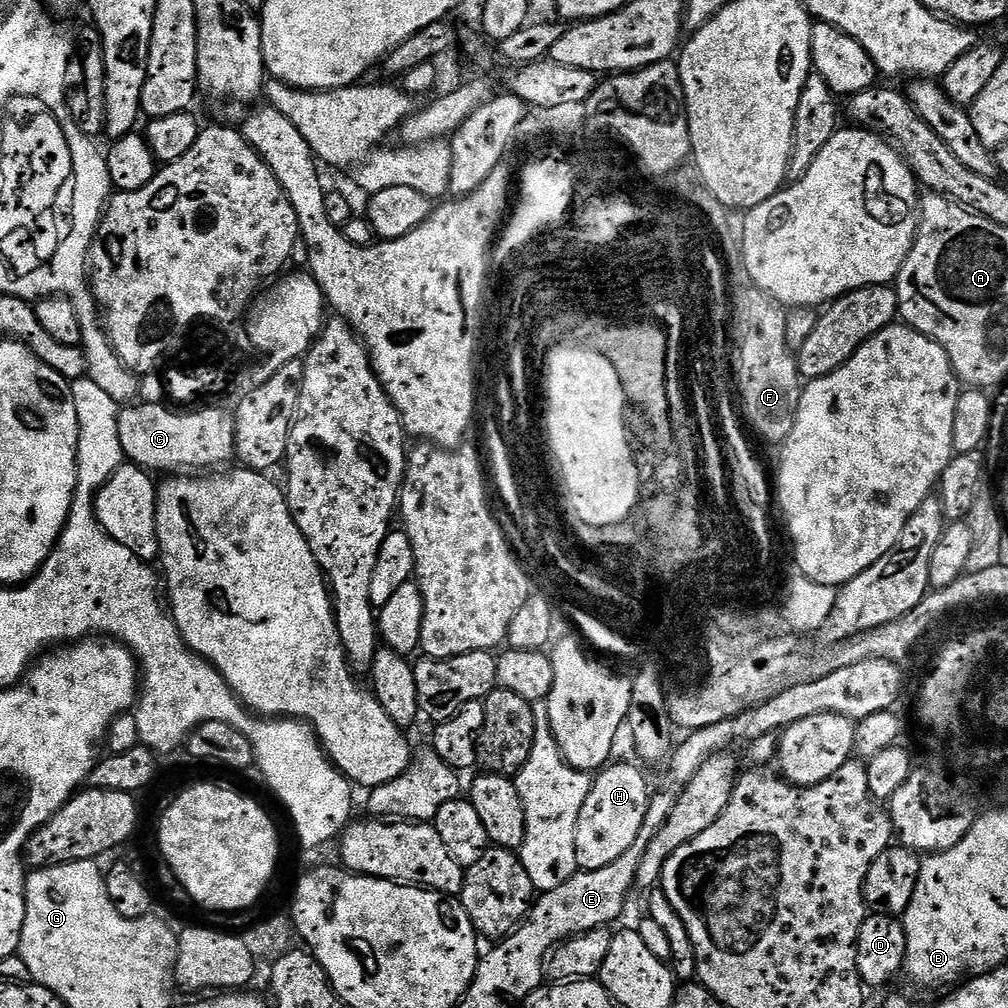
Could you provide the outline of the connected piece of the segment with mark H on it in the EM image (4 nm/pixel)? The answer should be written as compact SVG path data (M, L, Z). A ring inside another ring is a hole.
M609 763L593 779L590 794L586 794L586 803L582 805L582 814L578 814L578 834L574 834L574 846L578 854L576 867L585 872L602 870L602 866L610 866L610 862L622 858L622 854L634 846L634 838L638 838L638 830L642 830L642 822L648 813L650 791L647 778L632 764L616 763Z

